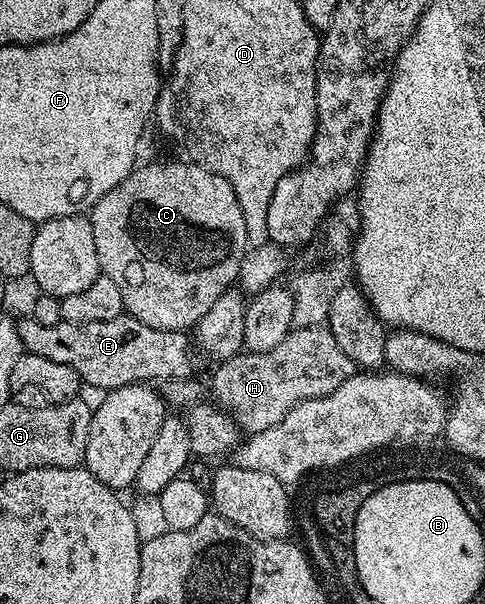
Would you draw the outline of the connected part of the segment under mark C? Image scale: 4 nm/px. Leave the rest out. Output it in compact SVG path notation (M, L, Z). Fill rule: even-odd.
M183 160L184 162L152 162L149 166L137 165L135 170L122 180L98 204L94 204L90 211L92 227L94 228L94 248L98 248L98 264L100 272L110 276L114 284L118 284L118 289L122 291L122 304L125 311L131 318L142 320L142 324L150 324L150 328L159 330L183 330L191 331L206 312L210 312L210 307L218 296L222 296L239 279L242 268L242 256L250 248L248 245L248 233L246 232L246 220L242 217L242 208L238 205L238 196L234 196L234 188L230 188L230 180L210 172L204 166L199 166L197 162Z

